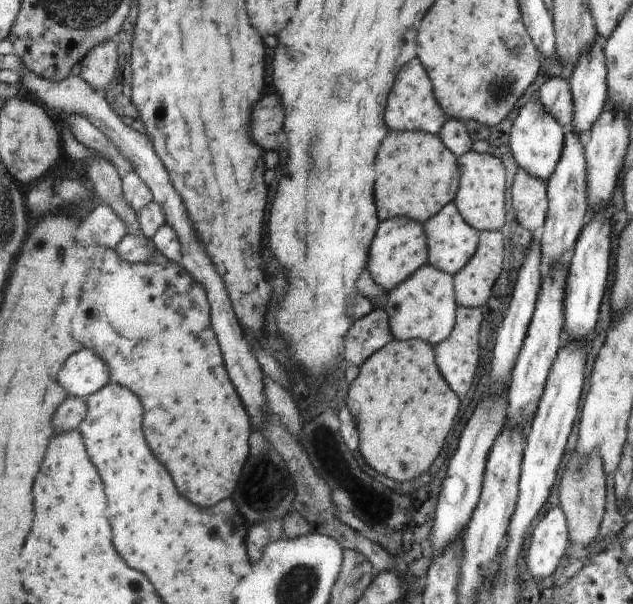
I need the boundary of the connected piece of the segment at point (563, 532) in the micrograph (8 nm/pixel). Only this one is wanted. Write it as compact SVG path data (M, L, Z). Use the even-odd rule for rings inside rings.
M559 505L553 506L533 529L533 535L529 539L529 549L523 555L523 561L537 582L547 579L557 569L559 559L565 553L565 547L569 543L566 516L563 515Z

